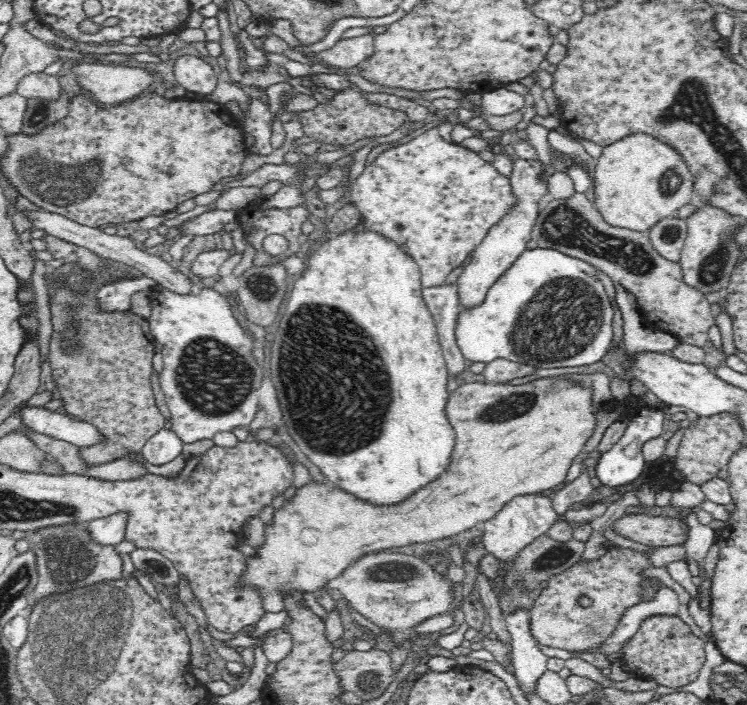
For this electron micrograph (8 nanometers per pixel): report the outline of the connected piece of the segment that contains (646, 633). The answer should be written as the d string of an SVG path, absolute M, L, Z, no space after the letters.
M677 614L648 616L640 623L638 630L623 645L621 659L625 669L634 677L652 677L658 684L676 688L686 686L698 678L704 662L704 644L690 631Z

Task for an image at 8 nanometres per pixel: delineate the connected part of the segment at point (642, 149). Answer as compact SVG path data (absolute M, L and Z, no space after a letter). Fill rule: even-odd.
M635 132L627 134L611 145L606 145L596 159L594 206L602 213L609 225L625 229L648 232L651 226L661 218L672 216L692 200L694 177L678 149L650 134Z

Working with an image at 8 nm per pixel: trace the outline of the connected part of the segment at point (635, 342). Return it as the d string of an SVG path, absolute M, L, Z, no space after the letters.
M613 281L615 299L622 311L624 319L624 343L628 355L636 352L674 351L681 346L681 340L674 334L666 331L654 331L644 325L640 317L640 309L634 295L628 292L620 283Z

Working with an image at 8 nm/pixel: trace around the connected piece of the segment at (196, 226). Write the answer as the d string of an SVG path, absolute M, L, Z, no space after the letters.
M214 210L204 211L196 218L187 221L184 226L186 232L183 234L195 234L200 236L214 236L224 231L224 228L232 222L238 224L237 210Z

